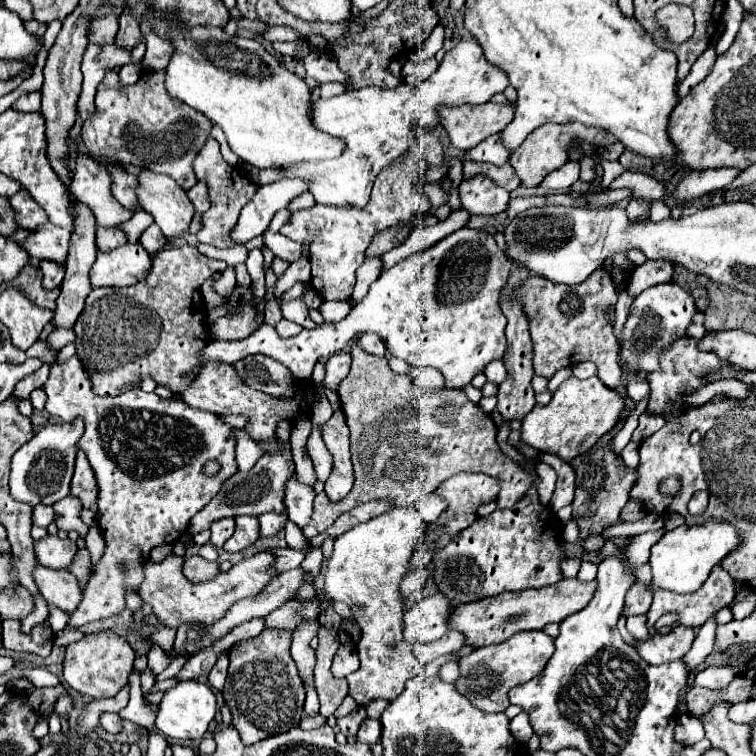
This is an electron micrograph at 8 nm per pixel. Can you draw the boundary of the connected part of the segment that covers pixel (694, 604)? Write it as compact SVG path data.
M714 566L714 574L708 576L708 580L702 584L700 590L692 592L692 594L676 594L676 592L670 592L670 590L654 590L654 602L650 606L650 610L646 612L646 626L652 628L656 624L656 620L668 612L672 614L678 614L678 622L684 624L684 626L702 626L716 610L724 608L726 604L732 602L736 594L736 586L734 586L734 578L720 566Z

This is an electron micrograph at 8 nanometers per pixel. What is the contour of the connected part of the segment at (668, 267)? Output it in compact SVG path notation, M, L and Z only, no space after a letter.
M646 260L642 266L632 270L628 278L628 292L632 296L638 296L642 290L654 284L670 282L672 274L674 274L674 264L664 262L664 260Z

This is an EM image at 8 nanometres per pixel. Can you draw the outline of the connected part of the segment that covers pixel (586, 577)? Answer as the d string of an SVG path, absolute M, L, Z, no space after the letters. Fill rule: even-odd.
M582 562L576 578L580 578L580 582L592 582L596 578L596 568L598 566L592 564L592 562Z

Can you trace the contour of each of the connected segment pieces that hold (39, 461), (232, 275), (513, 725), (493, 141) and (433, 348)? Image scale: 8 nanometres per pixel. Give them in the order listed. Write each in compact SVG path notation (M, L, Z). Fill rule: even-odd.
M82 422L72 424L50 424L34 434L30 442L26 442L12 456L10 470L10 494L18 502L26 502L30 506L52 506L54 502L66 498L70 494L70 480L74 474L74 458L76 458L76 442L82 436Z
M228 266L223 272L222 276L218 279L213 279L213 288L224 298L228 299L232 290L236 286L236 273L234 266Z
M522 711L510 721L510 731L520 743L525 744L530 740L534 733L526 712Z
M490 136L478 146L474 146L472 150L468 150L464 160L478 160L478 162L490 162L490 164L502 166L508 162L508 158L510 158L510 152L498 142L498 136Z
M462 228L456 230L454 234L442 238L434 246L406 256L402 262L392 266L388 272L384 272L372 286L368 296L352 306L350 314L336 322L335 324L322 324L320 328L314 330L302 330L298 336L292 338L278 338L276 330L268 324L262 324L250 338L238 340L238 342L210 342L206 346L202 362L208 360L218 360L226 364L234 364L238 358L246 358L250 354L266 354L278 362L282 362L296 378L310 378L312 368L318 360L326 360L328 356L344 350L348 342L355 336L364 334L364 332L376 332L388 352L396 358L402 358L410 362L412 366L430 366L442 372L444 376L444 386L446 388L464 388L466 384L472 382L472 378L492 362L500 360L506 352L506 338L504 338L504 328L506 328L506 316L502 314L498 306L498 296L502 286L506 284L506 274L512 266L512 260L496 246L494 236L488 234L486 230L472 230L472 228Z

